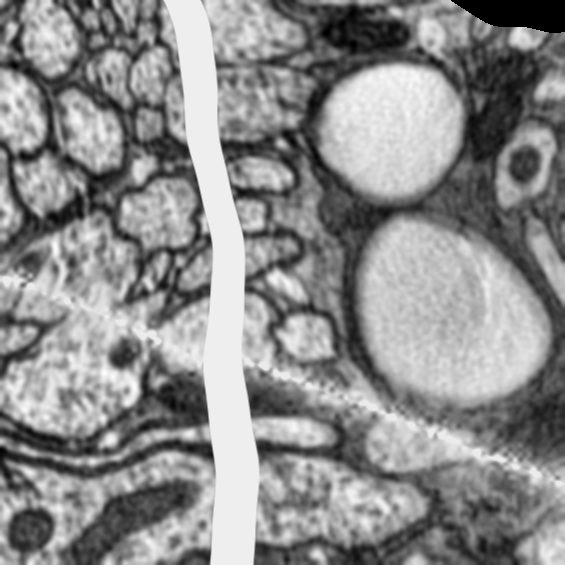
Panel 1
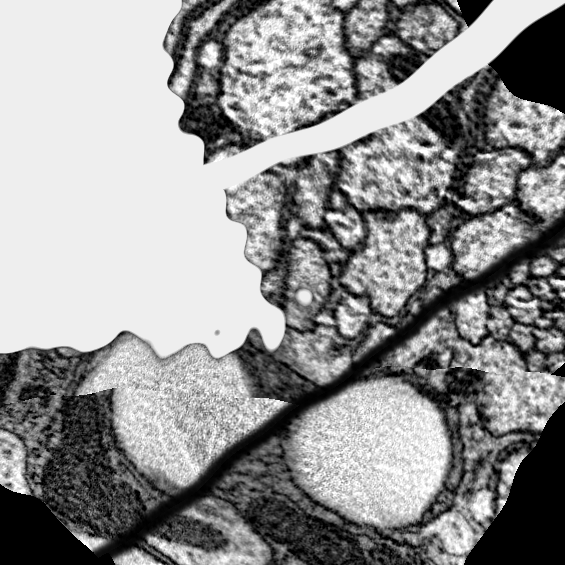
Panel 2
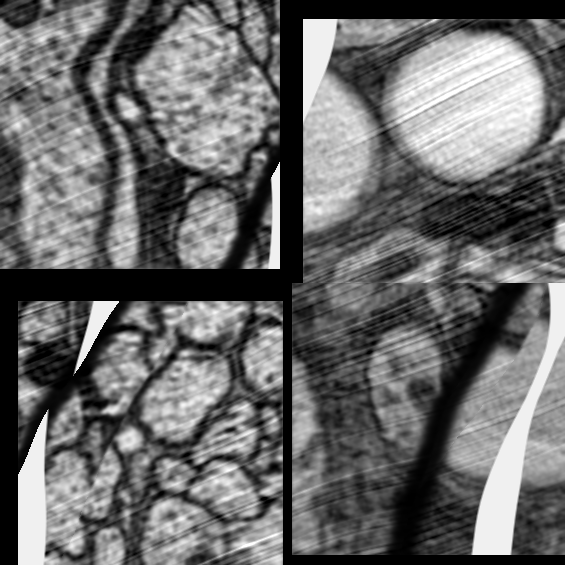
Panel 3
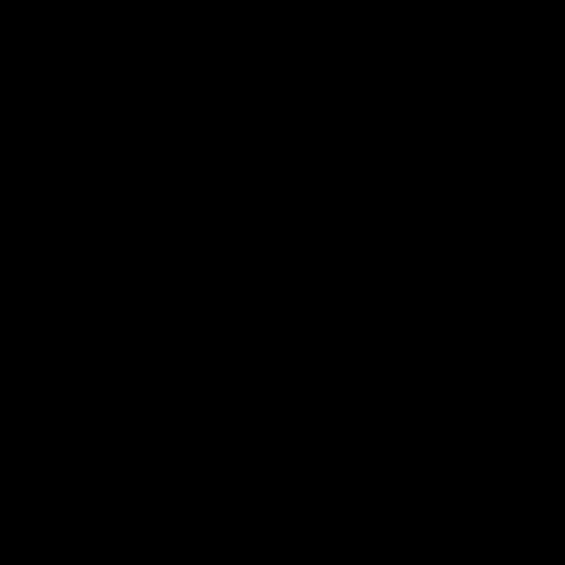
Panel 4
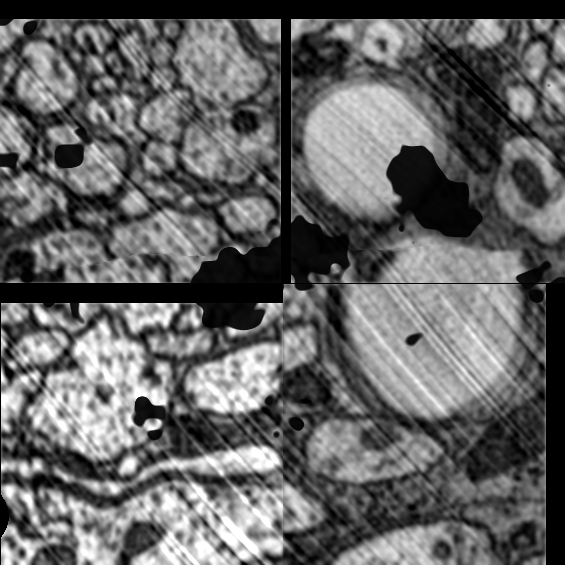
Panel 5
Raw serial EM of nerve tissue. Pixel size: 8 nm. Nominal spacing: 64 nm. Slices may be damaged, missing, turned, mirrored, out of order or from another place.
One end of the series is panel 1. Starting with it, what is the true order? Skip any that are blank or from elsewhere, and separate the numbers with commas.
1, 5, 3, 2

